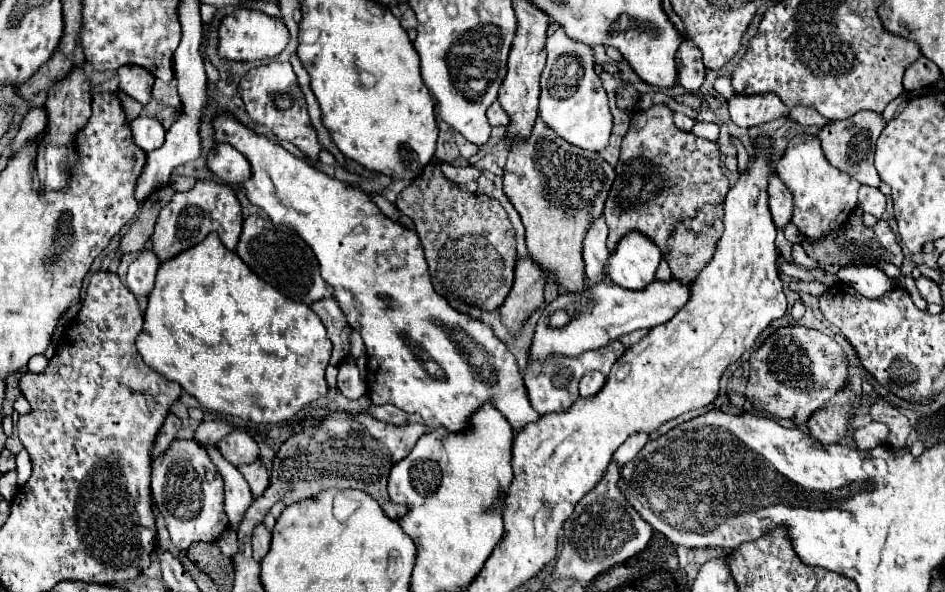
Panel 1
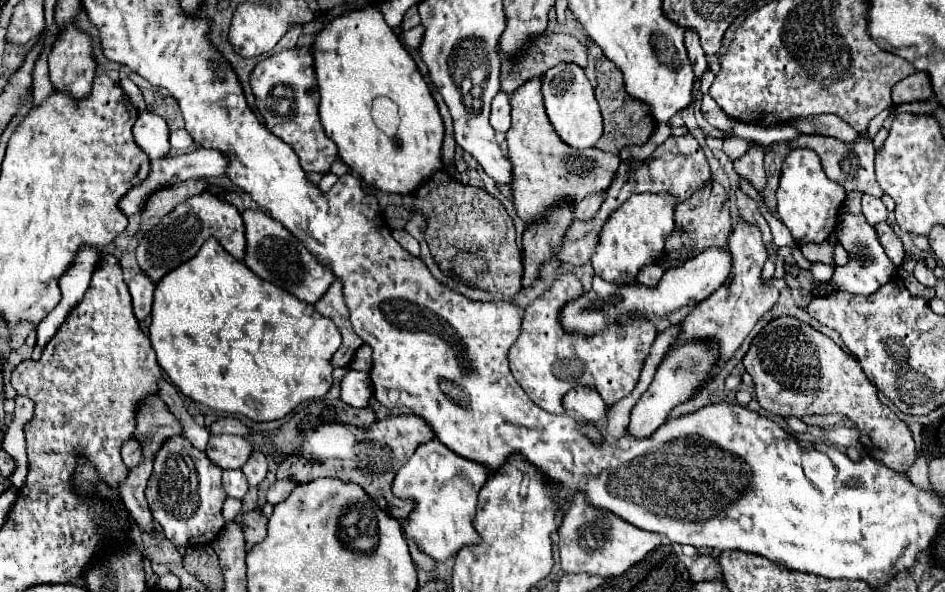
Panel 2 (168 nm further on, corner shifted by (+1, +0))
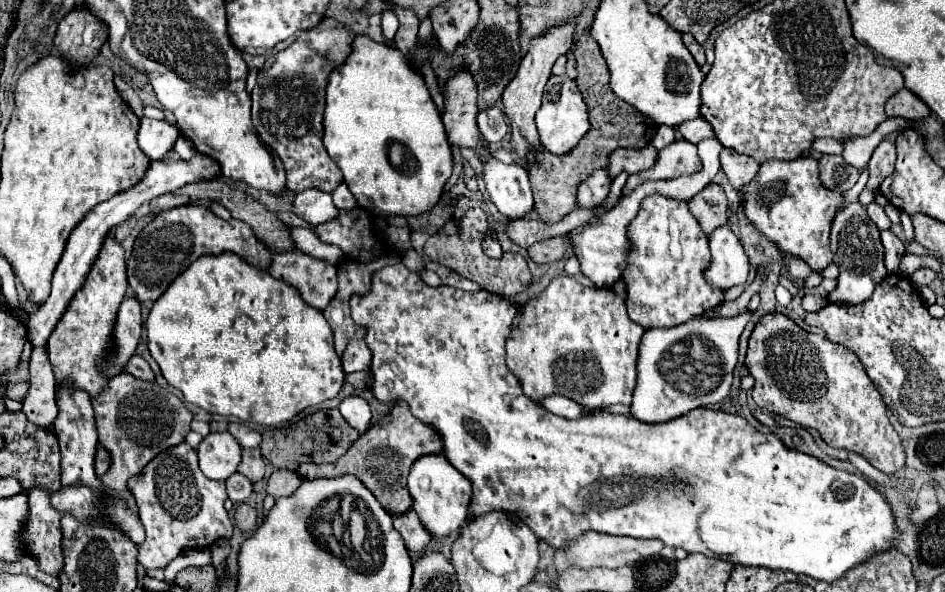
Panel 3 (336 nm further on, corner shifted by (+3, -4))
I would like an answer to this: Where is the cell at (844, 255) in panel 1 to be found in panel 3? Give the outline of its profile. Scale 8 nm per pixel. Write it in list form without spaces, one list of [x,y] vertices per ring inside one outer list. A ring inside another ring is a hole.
[[[884,230],[882,232],[882,244],[884,244],[884,258],[886,258],[888,272],[898,272],[900,260],[904,256],[904,244],[902,244],[902,240],[894,232]]]

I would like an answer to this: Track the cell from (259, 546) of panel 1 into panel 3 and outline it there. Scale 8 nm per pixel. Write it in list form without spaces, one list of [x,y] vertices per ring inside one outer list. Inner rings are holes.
[[[240,504],[238,508],[236,508],[236,516],[234,516],[236,520],[236,526],[242,530],[242,532],[248,532],[248,534],[252,534],[254,530],[256,530],[256,510],[254,508],[250,508],[248,504]]]

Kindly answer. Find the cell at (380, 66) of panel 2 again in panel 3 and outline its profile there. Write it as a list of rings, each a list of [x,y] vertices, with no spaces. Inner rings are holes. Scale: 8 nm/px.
[[[356,34],[350,58],[328,76],[324,146],[330,158],[340,166],[344,182],[356,202],[378,214],[416,216],[430,210],[452,174],[452,150],[446,140],[440,112],[430,98],[422,74],[408,66],[408,58],[400,50],[378,44],[366,34]]]

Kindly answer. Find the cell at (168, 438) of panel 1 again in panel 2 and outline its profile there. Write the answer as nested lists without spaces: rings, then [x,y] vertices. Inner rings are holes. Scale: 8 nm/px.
[[[130,440],[120,448],[120,456],[128,468],[134,468],[134,466],[138,466],[138,462],[142,462],[142,446],[138,442]]]

